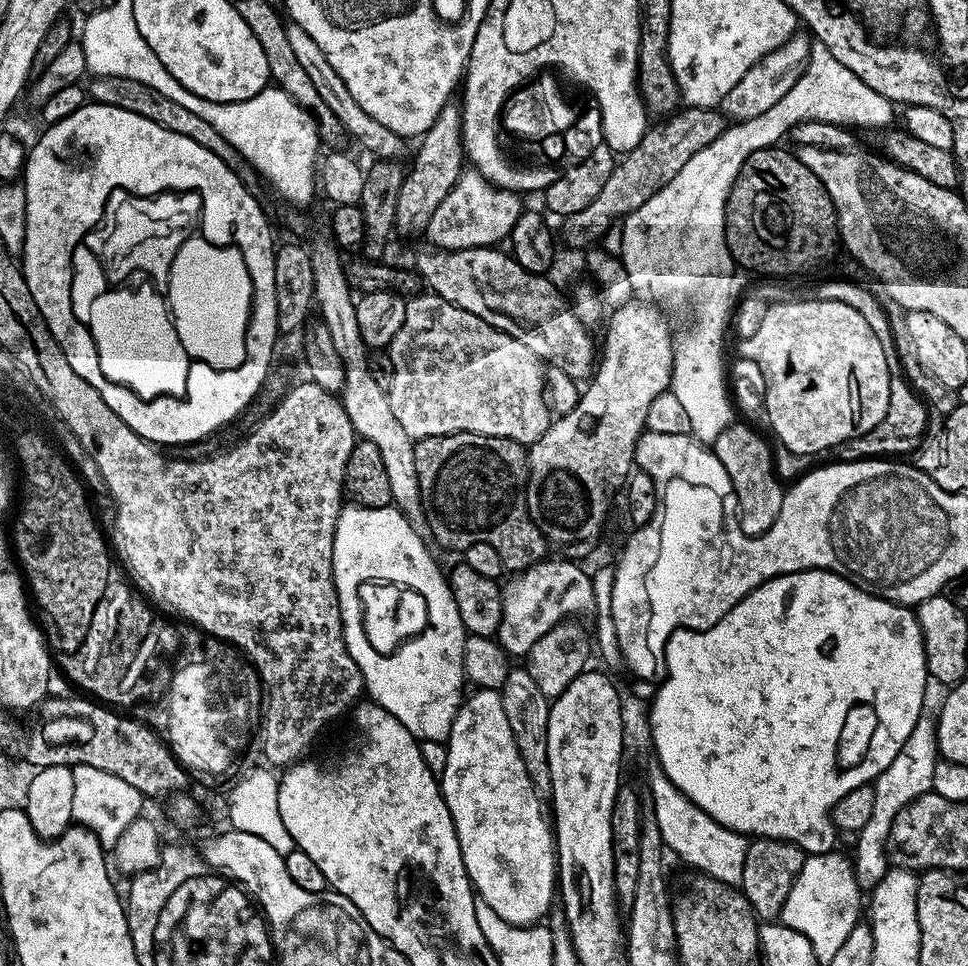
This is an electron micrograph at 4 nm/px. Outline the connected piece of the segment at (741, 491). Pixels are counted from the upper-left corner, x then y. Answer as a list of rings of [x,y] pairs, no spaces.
[[[733,422],[722,430],[714,441],[714,451],[718,462],[726,466],[730,482],[734,486],[740,529],[745,536],[762,536],[774,525],[785,489],[776,481],[776,472],[772,469],[772,452],[768,444],[752,428]]]

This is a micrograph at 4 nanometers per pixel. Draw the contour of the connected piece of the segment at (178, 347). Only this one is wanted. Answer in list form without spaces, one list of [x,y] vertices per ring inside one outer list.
[[[120,286],[99,298],[92,308],[93,347],[101,353],[104,375],[132,384],[142,394],[152,394],[148,382],[150,364],[138,364],[138,358],[170,358],[170,393],[183,397],[190,386],[188,354],[178,338],[167,301],[152,290],[124,290]]]

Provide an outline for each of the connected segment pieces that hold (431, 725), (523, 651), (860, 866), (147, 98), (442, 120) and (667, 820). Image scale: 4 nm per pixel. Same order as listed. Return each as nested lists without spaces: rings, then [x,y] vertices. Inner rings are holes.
[[[395,506],[377,508],[374,516],[377,520],[376,525],[372,525],[368,520],[356,520],[353,524],[348,524],[348,516],[344,514],[340,515],[336,523],[336,533],[332,543],[332,573],[336,587],[336,605],[339,606],[342,614],[344,641],[350,658],[354,658],[354,662],[362,674],[367,695],[375,703],[381,704],[390,714],[394,714],[394,718],[398,718],[398,722],[402,722],[402,726],[406,726],[406,730],[410,730],[410,734],[417,740],[444,742],[447,741],[450,730],[454,726],[454,718],[466,696],[466,691],[464,692],[464,684],[466,685],[464,623],[462,618],[458,617],[456,628],[452,628],[452,624],[448,624],[448,628],[444,628],[444,612],[452,612],[452,616],[460,615],[452,597],[452,589],[448,586],[446,574],[440,570],[437,557],[428,553],[421,533],[415,532],[411,528],[406,517]],[[404,540],[412,540],[412,560],[416,560],[416,564],[420,564],[420,568],[424,568],[424,564],[428,564],[428,584],[424,584],[424,596],[428,596],[428,604],[432,604],[432,624],[436,624],[436,628],[432,628],[432,632],[428,632],[428,636],[424,636],[424,672],[412,672],[412,656],[416,656],[416,648],[408,648],[408,668],[404,668],[404,664],[400,664],[400,660],[380,660],[380,656],[376,656],[376,652],[372,652],[372,648],[356,648],[356,580],[360,580],[360,576],[372,576],[372,572],[364,572],[364,568],[384,568],[384,564],[388,564],[388,556],[396,556],[396,564],[404,564],[404,556],[400,556],[400,552],[404,552]]]
[[[545,558],[524,572],[513,575],[512,580],[502,588],[502,618],[500,629],[497,630],[495,639],[503,646],[509,657],[527,657],[528,651],[538,642],[540,636],[550,631],[552,627],[561,621],[567,621],[569,617],[576,618],[579,612],[591,613],[594,608],[594,586],[592,577],[586,571],[579,568],[577,561],[572,558]]]
[[[928,714],[921,715],[920,721],[910,730],[910,738],[902,742],[902,750],[898,750],[898,758],[886,766],[882,774],[876,776],[872,785],[874,788],[873,813],[870,820],[856,834],[854,854],[852,853],[855,878],[862,890],[875,888],[885,876],[890,862],[887,858],[887,842],[893,818],[901,812],[914,798],[933,791],[934,766],[938,759],[936,747],[936,722]]]
[[[109,76],[93,77],[86,86],[87,95],[95,102],[106,105],[118,106],[120,109],[130,110],[131,113],[140,114],[144,118],[149,118],[152,122],[157,122],[168,130],[180,133],[199,145],[206,146],[208,150],[216,156],[222,158],[230,165],[239,163],[239,156],[236,148],[230,146],[228,142],[208,122],[205,122],[196,114],[191,114],[184,106],[179,106],[178,102],[173,102],[166,98],[164,94],[153,90],[150,86],[145,86],[140,82],[133,82],[126,78],[110,78]]]
[[[449,102],[434,118],[434,126],[419,137],[416,148],[416,158],[411,168],[405,171],[402,190],[398,190],[398,206],[396,207],[397,229],[412,236],[415,232],[423,233],[428,227],[430,218],[434,218],[434,210],[446,198],[446,194],[457,184],[466,168],[463,138],[460,127],[462,108],[459,103]]]
[[[658,766],[648,772],[648,788],[652,796],[651,815],[658,822],[659,834],[665,847],[678,854],[699,873],[737,887],[742,880],[743,863],[749,849],[749,837],[714,822],[700,807],[692,802],[668,778]]]

